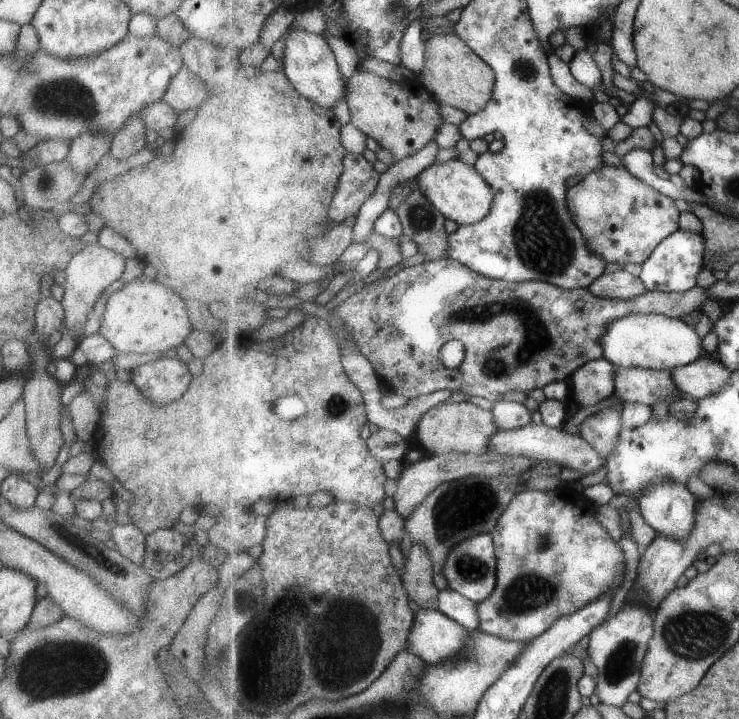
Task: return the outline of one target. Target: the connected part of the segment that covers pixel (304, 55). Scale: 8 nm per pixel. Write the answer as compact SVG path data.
M294 30L284 41L283 69L294 87L304 97L319 103L319 106L331 109L343 96L347 96L338 58L330 42L321 35L307 30Z

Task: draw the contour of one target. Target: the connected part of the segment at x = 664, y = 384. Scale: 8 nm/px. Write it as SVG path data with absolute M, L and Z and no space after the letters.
M619 365L615 368L615 394L624 401L640 402L651 407L659 400L669 404L686 397L675 382L672 370L625 368Z

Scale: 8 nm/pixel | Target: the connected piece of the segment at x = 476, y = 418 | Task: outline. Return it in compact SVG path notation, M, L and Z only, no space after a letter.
M471 401L439 403L429 409L421 418L419 424L419 440L427 455L446 455L449 453L483 453L490 450L491 437L499 431L496 426L495 414Z

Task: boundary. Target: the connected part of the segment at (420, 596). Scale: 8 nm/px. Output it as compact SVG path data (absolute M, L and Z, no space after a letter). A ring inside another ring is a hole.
M424 543L412 544L402 571L406 591L419 609L439 611L440 590L434 583L434 564Z

